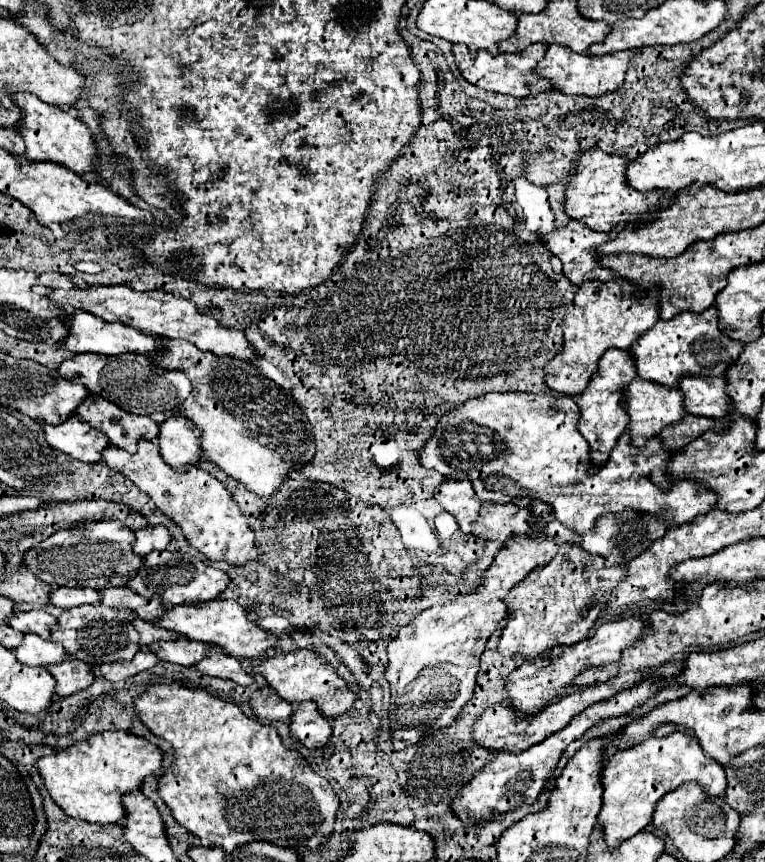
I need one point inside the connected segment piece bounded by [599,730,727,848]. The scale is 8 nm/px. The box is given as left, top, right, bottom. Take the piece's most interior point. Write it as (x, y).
(635, 779)

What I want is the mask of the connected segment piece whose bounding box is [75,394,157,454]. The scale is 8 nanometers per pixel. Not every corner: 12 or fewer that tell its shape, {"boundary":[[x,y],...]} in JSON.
{"boundary":[[99,394],[75,416],[131,454],[157,438],[151,418],[125,412]]}

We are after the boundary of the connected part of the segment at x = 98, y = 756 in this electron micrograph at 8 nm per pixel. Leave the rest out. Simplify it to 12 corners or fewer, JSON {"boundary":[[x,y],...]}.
{"boundary":[[103,732],[39,758],[71,818],[121,824],[161,748]]}

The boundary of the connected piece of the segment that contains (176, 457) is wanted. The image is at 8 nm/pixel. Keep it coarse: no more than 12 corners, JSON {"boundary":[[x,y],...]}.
{"boundary":[[185,416],[159,424],[159,452],[181,470],[201,458],[199,430]]}

